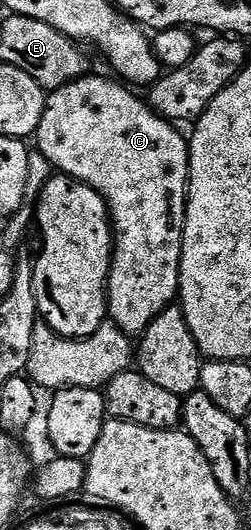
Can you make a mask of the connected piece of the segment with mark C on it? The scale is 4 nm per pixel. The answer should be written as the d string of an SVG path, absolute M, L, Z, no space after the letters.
M86 74L65 84L61 88L52 89L46 95L43 118L35 133L37 148L54 164L58 173L74 176L91 186L99 193L109 206L109 219L113 225L113 261L109 267L109 287L107 289L107 316L130 338L140 337L148 327L178 299L181 291L181 251L183 250L183 234L185 233L185 202L189 191L189 140L180 132L176 123L162 118L148 102L148 99L136 96L132 87L126 86L120 79L108 80L105 76Z

